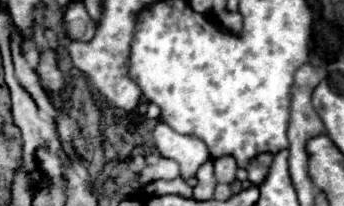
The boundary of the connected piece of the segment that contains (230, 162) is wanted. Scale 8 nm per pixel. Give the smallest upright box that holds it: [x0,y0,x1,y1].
[215,156,237,184]

